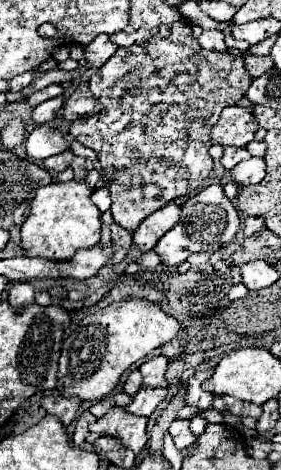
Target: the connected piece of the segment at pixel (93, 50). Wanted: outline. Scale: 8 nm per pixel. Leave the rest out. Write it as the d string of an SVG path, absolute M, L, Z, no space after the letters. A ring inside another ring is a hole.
M99 34L93 42L85 46L85 66L89 70L101 68L113 54L117 52L117 46L109 40L107 34Z

